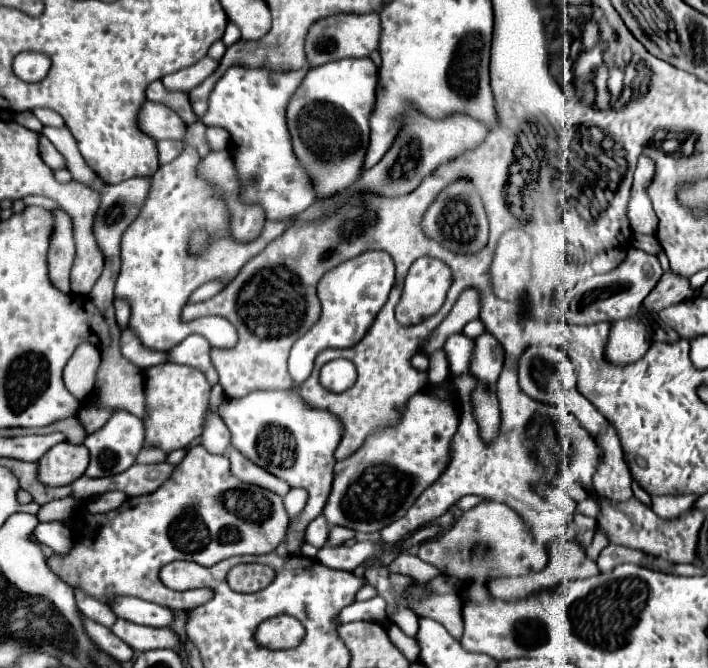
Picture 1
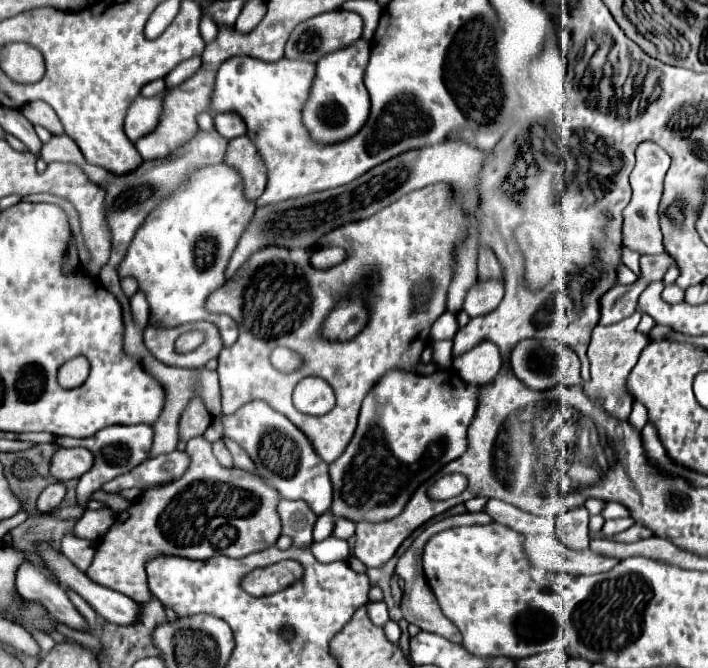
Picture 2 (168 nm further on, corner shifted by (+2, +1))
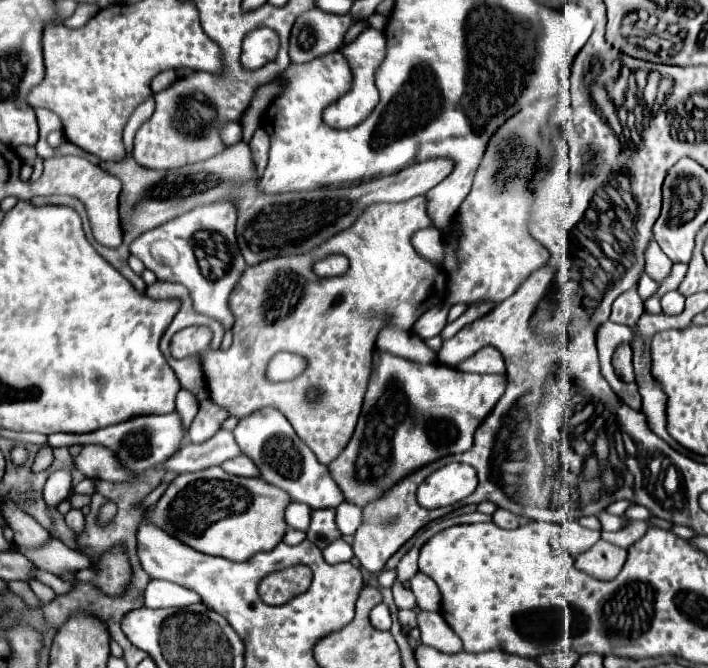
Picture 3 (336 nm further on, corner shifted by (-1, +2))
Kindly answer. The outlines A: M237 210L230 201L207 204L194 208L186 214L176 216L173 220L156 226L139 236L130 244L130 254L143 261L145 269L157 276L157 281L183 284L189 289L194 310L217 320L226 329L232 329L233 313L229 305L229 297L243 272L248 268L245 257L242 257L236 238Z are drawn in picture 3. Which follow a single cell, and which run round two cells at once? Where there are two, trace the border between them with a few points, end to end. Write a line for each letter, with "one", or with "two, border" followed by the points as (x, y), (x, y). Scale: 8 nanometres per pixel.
A: one

